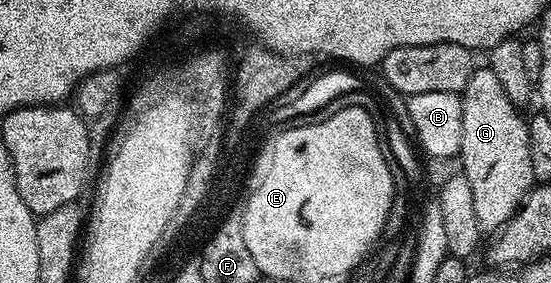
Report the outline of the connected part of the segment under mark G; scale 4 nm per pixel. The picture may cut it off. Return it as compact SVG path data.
M487 67L473 68L464 92L460 94L462 103L462 147L458 154L464 178L470 183L470 191L474 195L474 212L478 215L481 230L498 231L519 211L525 197L534 188L534 178L530 167L530 139L528 138L528 121L521 110L506 95L500 80L494 71Z

